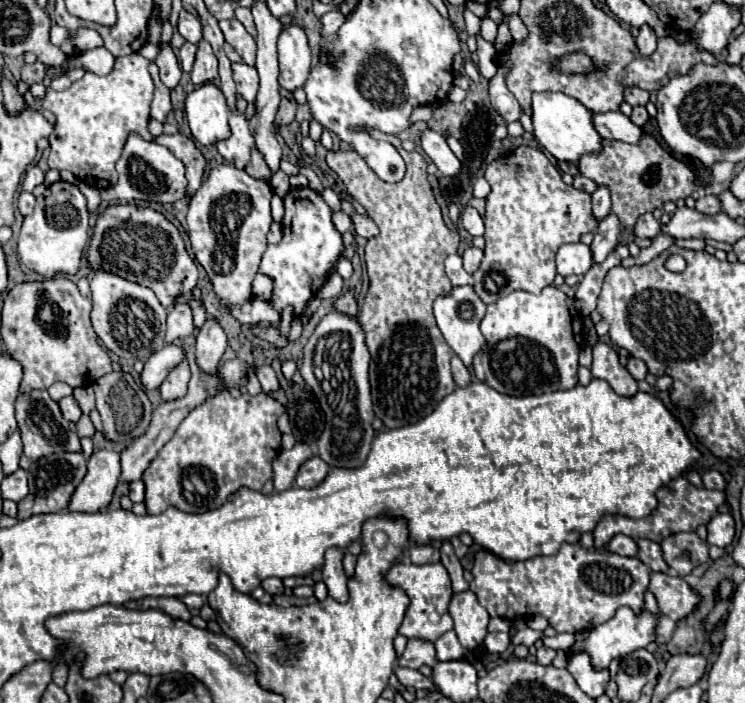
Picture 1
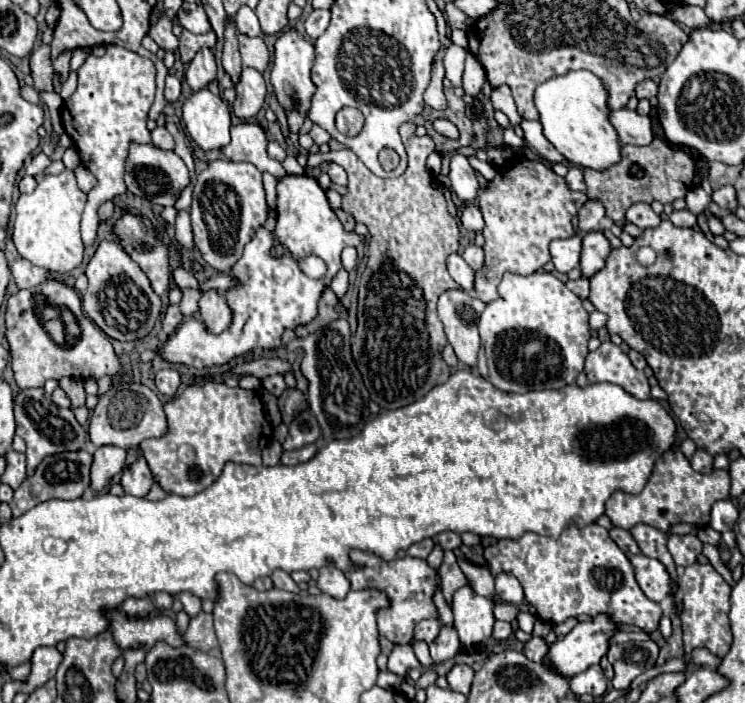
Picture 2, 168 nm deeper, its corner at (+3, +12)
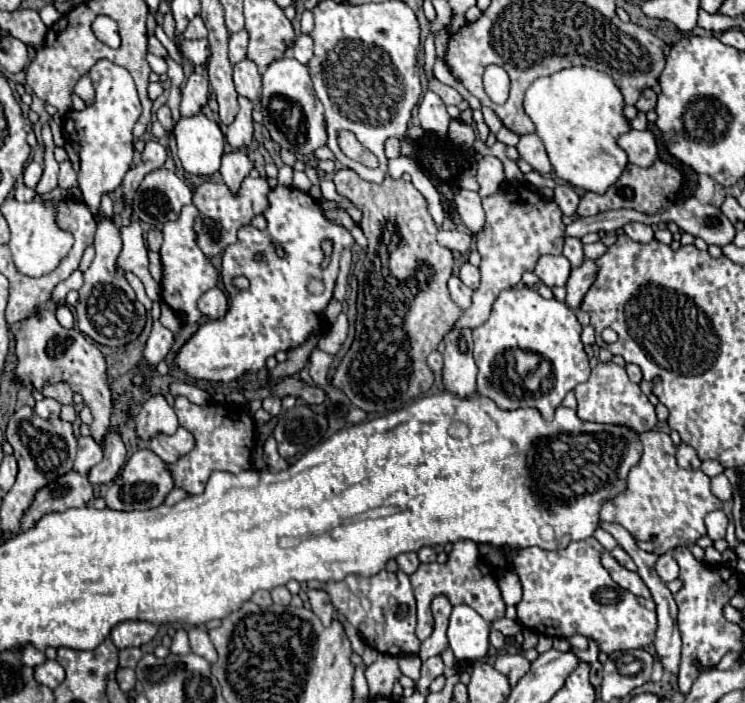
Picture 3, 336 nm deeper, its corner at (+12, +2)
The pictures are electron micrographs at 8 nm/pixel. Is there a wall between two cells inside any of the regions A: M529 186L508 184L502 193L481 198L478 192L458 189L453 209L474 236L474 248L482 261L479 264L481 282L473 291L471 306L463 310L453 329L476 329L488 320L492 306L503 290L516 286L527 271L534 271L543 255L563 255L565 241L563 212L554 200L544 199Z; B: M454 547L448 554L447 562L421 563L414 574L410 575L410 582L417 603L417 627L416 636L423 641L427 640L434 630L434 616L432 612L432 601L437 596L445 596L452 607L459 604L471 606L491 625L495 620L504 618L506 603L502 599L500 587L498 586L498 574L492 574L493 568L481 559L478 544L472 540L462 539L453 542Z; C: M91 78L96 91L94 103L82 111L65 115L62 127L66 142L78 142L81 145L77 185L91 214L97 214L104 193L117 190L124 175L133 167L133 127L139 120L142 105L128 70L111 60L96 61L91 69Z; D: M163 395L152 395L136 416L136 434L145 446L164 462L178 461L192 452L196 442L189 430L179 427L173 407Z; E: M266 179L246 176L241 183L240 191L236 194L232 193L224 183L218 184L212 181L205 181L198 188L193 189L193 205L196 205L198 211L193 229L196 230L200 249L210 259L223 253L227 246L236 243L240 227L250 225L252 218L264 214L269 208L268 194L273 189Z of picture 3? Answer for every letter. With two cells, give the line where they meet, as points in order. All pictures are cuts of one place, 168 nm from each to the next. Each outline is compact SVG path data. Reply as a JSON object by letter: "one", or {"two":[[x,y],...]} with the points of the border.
{"A":{"two":[[481,198],[484,211],[484,227],[473,235]]},"B":"one","C":"one","D":{"two":[[179,427],[170,434],[157,434],[145,445]]},"E":"one"}

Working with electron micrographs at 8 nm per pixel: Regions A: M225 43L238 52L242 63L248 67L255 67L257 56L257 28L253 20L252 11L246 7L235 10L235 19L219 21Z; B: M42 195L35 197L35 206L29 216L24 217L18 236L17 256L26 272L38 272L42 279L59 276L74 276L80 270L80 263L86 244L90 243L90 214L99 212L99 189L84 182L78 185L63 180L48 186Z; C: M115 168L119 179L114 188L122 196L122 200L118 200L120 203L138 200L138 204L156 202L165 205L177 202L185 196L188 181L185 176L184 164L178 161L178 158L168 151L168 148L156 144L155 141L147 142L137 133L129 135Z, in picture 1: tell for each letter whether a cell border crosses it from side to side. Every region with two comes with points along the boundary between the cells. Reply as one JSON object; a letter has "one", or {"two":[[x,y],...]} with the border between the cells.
{"A":{"two":[[235,19],[244,27],[254,37]]},"B":{"two":[[78,185],[77,188],[87,203],[86,207],[89,214]]},"C":"one"}

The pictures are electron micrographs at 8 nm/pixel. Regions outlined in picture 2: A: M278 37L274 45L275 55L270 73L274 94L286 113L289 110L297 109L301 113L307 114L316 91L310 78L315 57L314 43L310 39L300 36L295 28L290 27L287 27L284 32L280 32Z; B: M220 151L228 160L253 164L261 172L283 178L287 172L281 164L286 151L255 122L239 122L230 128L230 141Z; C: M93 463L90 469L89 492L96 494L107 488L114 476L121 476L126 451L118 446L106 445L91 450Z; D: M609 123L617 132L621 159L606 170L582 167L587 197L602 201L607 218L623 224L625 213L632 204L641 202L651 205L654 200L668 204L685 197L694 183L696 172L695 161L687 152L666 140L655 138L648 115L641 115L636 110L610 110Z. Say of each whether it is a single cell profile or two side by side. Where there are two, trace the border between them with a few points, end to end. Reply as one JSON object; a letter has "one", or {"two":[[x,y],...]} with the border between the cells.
{"A":"one","B":{"two":[[269,137],[265,151],[271,158],[280,163]]},"C":"one","D":{"two":[[653,136],[645,145],[620,143]]}}

